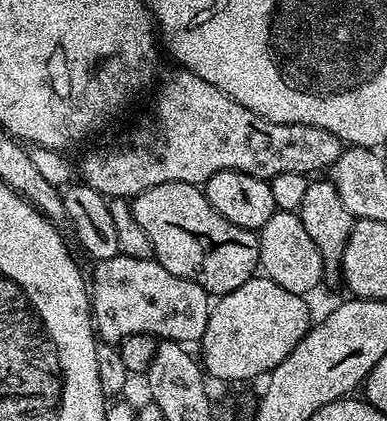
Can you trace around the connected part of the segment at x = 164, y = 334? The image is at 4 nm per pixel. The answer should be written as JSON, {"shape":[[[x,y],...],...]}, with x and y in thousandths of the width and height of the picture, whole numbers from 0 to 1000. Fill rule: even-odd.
{"shape":[[[323,606],[295,608],[279,618],[253,620],[243,629],[245,648],[230,656],[230,701],[235,705],[235,755],[245,796],[269,817],[307,819],[333,793],[385,793],[413,810],[447,808],[475,822],[522,810],[530,774],[550,729],[540,696],[509,670],[437,651],[426,632],[393,613],[333,613]]]}

